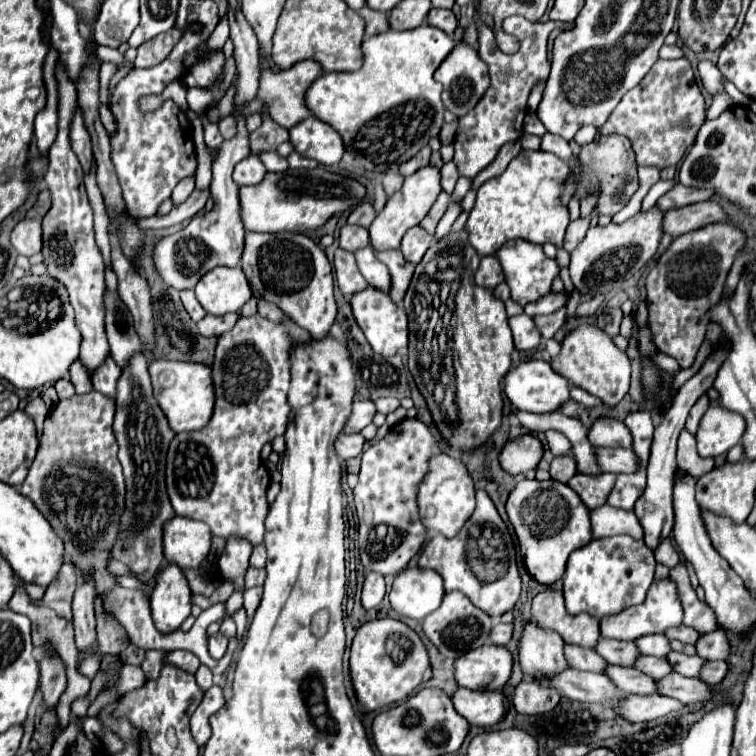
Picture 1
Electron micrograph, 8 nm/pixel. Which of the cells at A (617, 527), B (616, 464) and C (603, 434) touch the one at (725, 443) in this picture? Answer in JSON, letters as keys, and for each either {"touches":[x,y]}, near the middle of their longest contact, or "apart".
{"A":"apart","B":"apart","C":"apart"}

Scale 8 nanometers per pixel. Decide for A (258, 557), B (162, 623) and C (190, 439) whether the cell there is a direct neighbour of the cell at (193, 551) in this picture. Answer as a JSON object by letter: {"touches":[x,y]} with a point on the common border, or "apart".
{"A":"apart","B":{"touches":[175,565]},"C":{"touches":[197,520]}}

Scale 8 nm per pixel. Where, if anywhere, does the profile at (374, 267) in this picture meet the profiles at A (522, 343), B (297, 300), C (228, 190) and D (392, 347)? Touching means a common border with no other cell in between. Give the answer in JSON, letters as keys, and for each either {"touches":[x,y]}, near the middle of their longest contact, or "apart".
{"A":"apart","B":"apart","C":"apart","D":{"touches":[378,289]}}

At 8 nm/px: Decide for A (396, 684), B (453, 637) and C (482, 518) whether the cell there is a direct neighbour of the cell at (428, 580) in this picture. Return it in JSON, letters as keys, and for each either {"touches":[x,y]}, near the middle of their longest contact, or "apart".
{"A":{"touches":[401,618]},"B":{"touches":[437,607]},"C":{"touches":[437,574]}}

